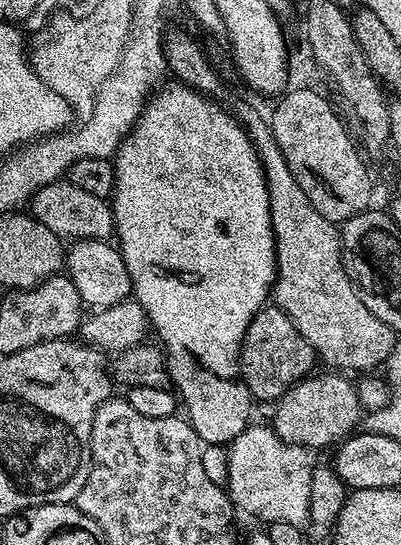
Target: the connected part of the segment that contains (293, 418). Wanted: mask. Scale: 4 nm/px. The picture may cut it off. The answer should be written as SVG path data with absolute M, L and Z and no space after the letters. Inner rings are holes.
M343 373L319 374L312 374L296 383L274 404L273 426L277 437L281 437L286 443L295 443L298 447L308 449L330 448L346 439L360 426L361 406L356 384L350 383L347 380L350 378Z

